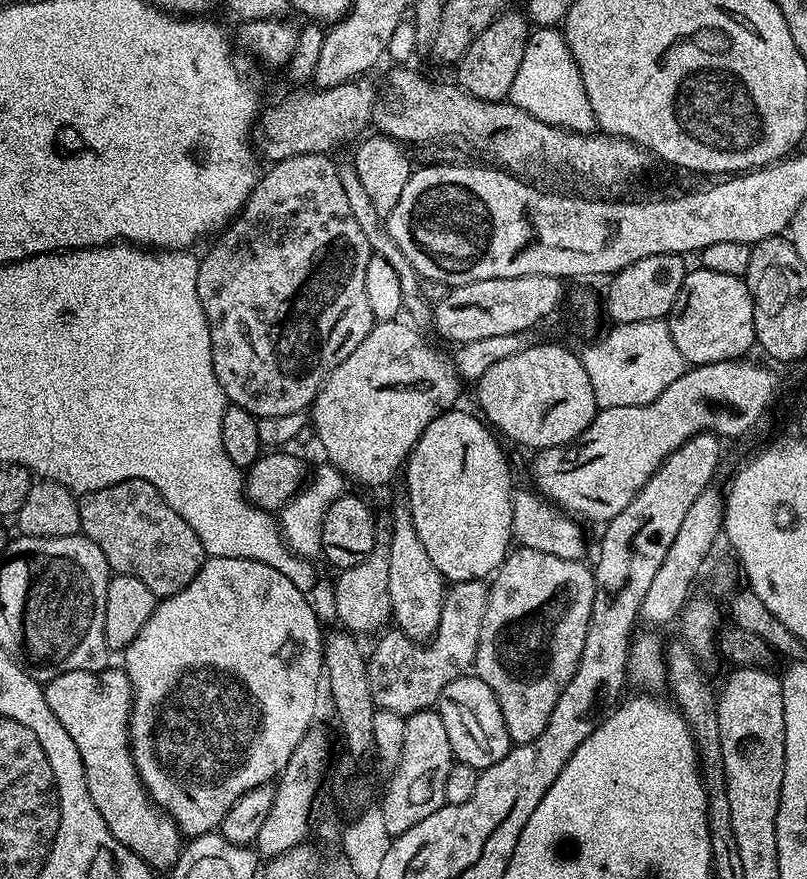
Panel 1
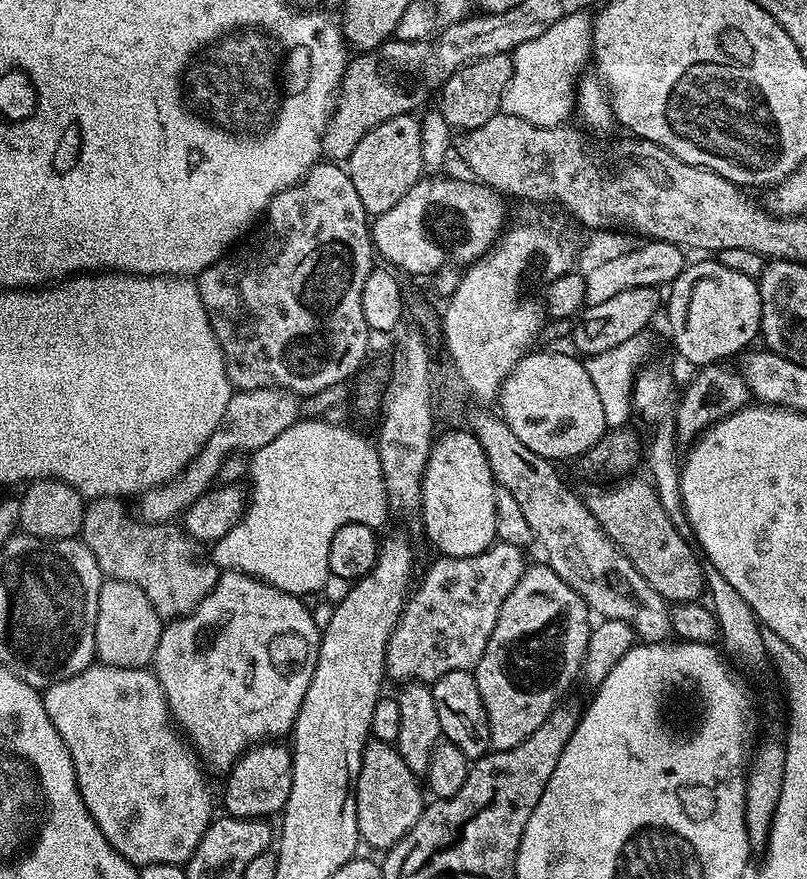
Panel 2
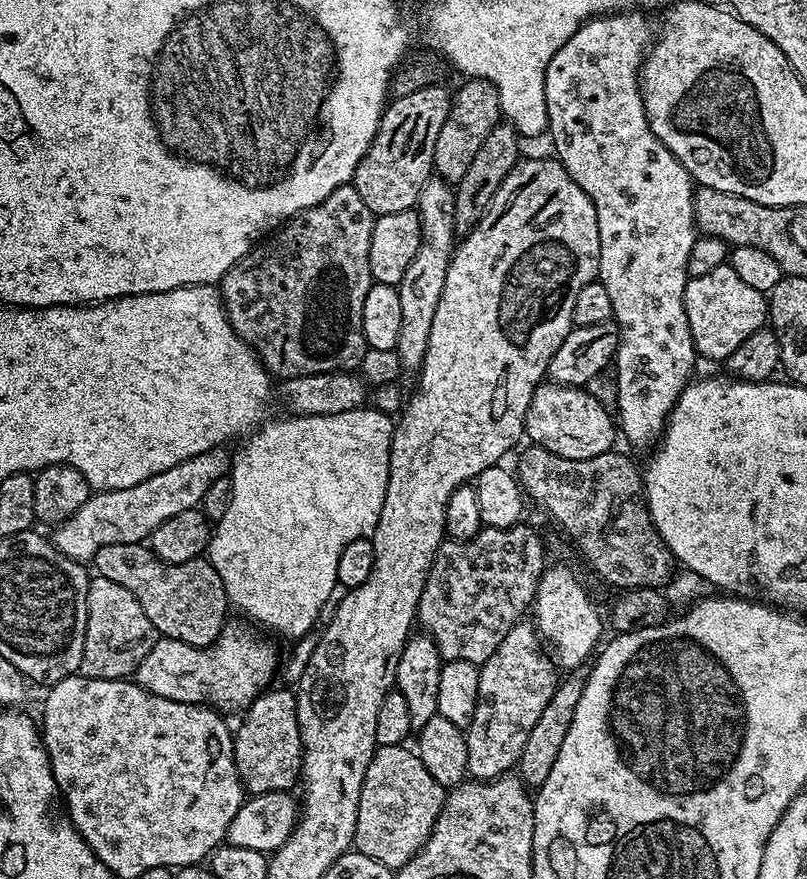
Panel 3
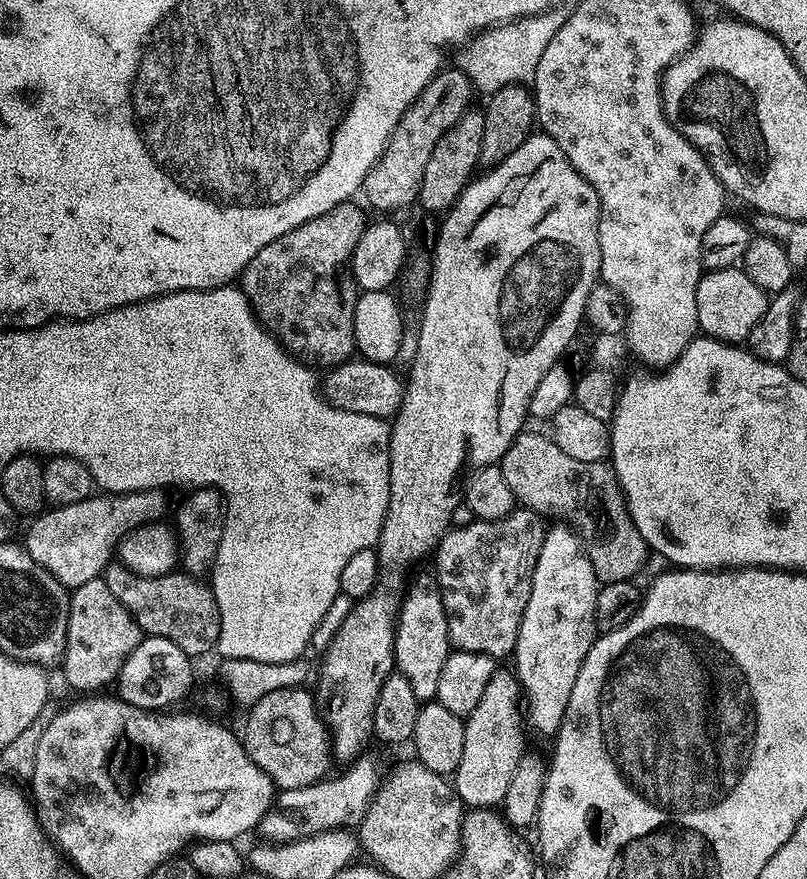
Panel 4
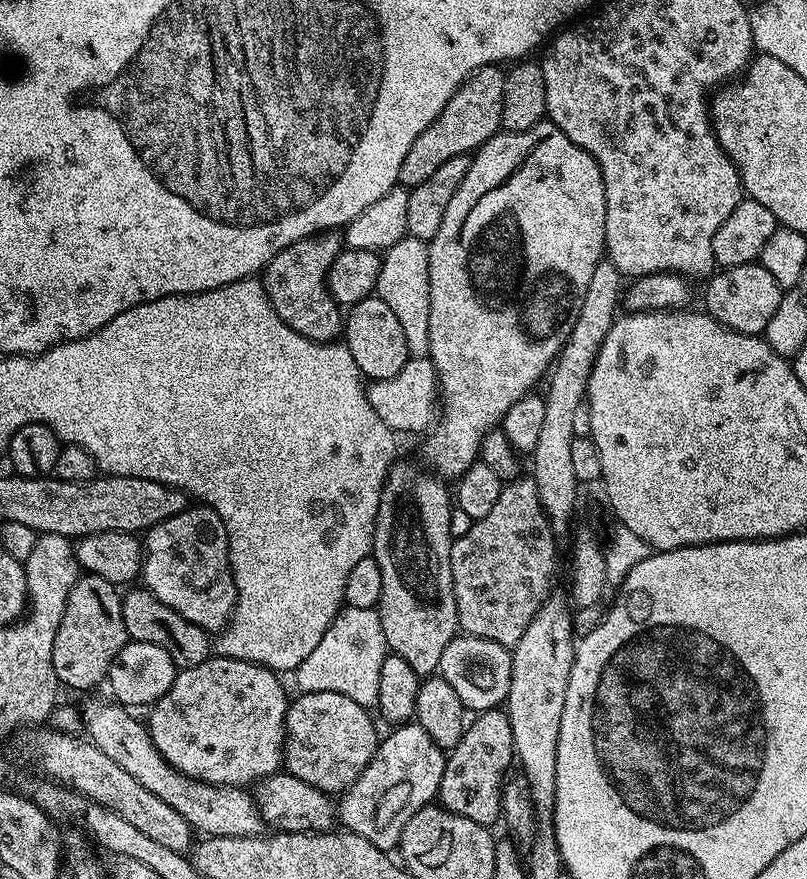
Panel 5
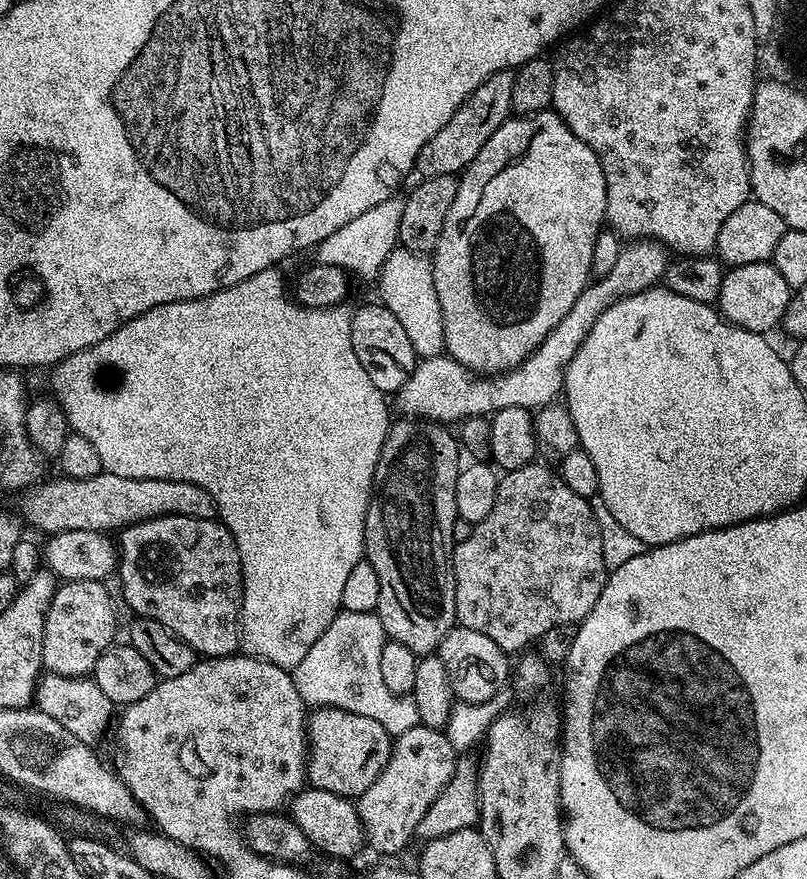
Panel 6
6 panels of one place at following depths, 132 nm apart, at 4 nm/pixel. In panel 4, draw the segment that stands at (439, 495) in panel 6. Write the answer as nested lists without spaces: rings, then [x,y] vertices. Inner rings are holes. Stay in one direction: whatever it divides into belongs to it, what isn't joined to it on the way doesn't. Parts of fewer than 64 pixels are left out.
[[[435,575],[420,576],[408,588],[408,593],[403,593],[398,604],[396,614],[396,637],[394,638],[394,654],[396,662],[395,671],[400,672],[410,682],[414,694],[421,702],[432,702],[438,694],[438,678],[442,678],[442,666],[446,666],[446,658],[450,651],[448,638],[448,615],[444,609],[444,595],[440,592],[440,585]]]

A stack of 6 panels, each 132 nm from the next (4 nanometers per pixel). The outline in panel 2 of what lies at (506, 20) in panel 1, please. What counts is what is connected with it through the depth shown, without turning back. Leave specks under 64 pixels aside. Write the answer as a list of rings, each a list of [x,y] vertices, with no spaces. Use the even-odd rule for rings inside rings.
[[[494,54],[490,58],[478,58],[459,68],[438,89],[438,107],[442,118],[452,129],[461,133],[474,130],[501,111],[500,103],[512,81],[512,57],[508,54]]]

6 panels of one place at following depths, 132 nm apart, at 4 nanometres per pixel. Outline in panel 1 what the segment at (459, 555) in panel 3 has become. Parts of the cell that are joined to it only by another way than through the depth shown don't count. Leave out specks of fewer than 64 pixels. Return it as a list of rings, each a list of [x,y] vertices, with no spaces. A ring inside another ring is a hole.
[[[482,580],[453,583],[444,598],[438,630],[427,642],[412,640],[399,630],[385,631],[379,637],[381,640],[373,646],[372,652],[370,648],[366,656],[370,694],[377,709],[390,710],[407,718],[410,714],[432,708],[446,685],[465,675],[475,665],[488,590],[489,585]]]

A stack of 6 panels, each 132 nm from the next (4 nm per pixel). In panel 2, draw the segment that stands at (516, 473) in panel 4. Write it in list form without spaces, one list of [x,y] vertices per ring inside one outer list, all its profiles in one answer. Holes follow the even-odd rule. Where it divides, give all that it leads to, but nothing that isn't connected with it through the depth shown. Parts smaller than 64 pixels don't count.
[[[638,476],[623,477],[611,484],[614,485],[594,486],[584,492],[582,498],[608,536],[664,600],[670,604],[699,601],[706,588],[703,563],[701,566],[693,543],[682,538],[682,534],[674,529],[655,488]]]

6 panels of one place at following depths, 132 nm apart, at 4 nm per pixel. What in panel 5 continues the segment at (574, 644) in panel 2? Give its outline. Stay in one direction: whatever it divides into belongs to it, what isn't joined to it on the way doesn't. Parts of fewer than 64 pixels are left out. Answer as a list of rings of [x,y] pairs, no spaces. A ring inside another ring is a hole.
[[[500,708],[481,712],[473,720],[476,721],[465,727],[460,741],[447,753],[438,804],[448,812],[470,818],[470,822],[492,826],[495,820],[497,823],[501,819],[500,793],[506,783],[504,775],[514,764],[510,722],[507,711]]]

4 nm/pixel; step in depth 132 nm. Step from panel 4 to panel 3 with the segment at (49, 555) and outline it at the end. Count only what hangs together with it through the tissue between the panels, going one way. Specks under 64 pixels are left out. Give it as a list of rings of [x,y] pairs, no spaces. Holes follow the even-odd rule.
[[[227,447],[212,448],[209,452],[198,454],[194,458],[186,458],[186,462],[178,462],[178,466],[170,466],[170,470],[162,470],[146,482],[138,482],[138,486],[126,486],[126,490],[110,490],[96,492],[88,497],[88,501],[66,522],[55,525],[50,539],[58,551],[72,560],[88,562],[102,546],[111,544],[138,544],[147,541],[162,522],[182,514],[182,510],[200,508],[204,502],[206,490],[218,478],[229,475],[232,456]]]

